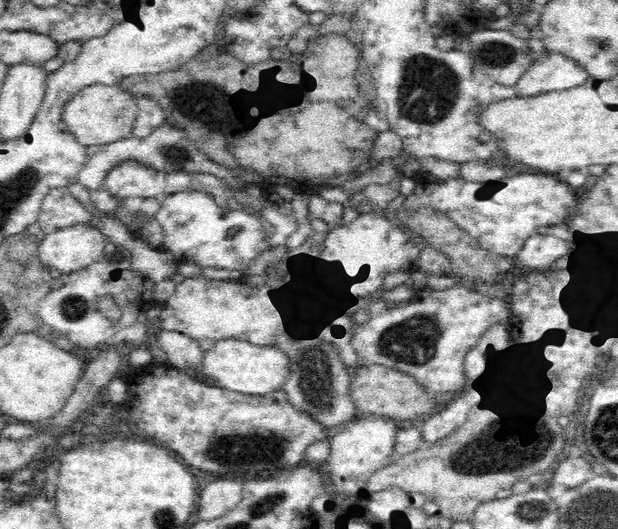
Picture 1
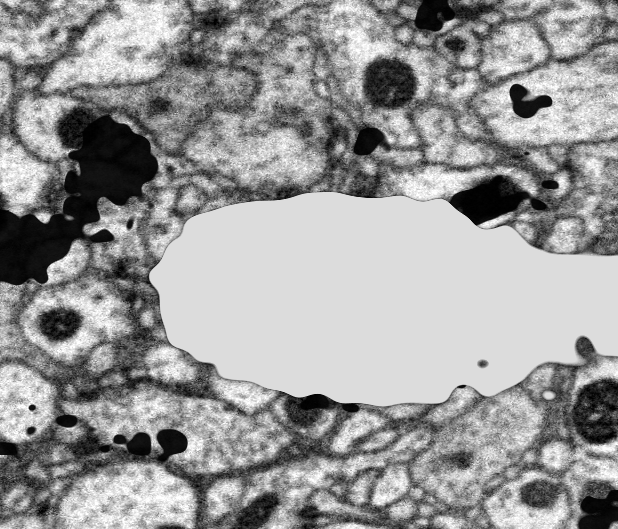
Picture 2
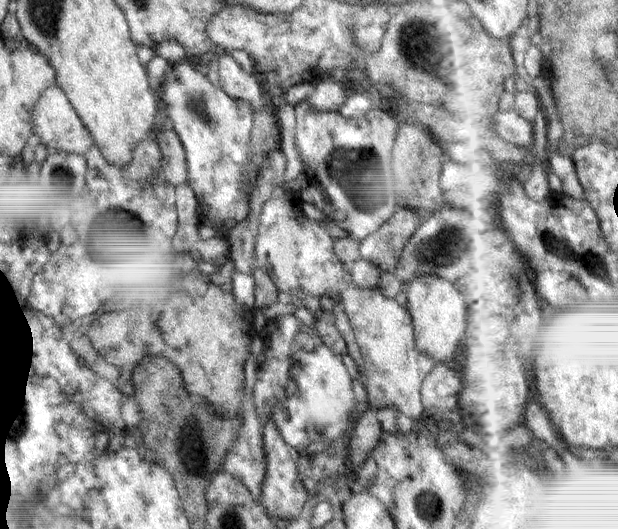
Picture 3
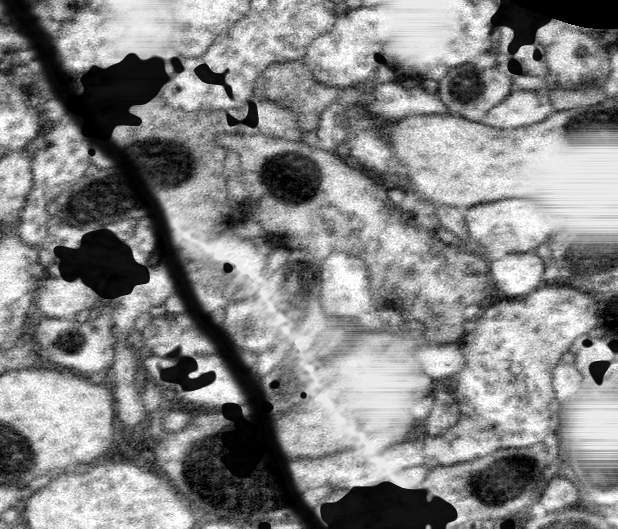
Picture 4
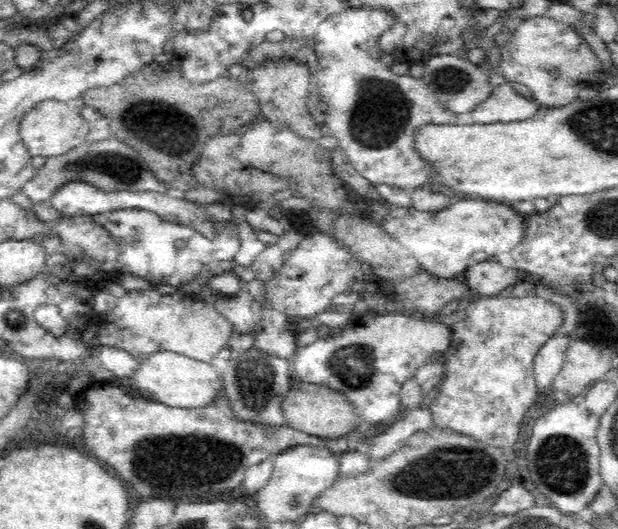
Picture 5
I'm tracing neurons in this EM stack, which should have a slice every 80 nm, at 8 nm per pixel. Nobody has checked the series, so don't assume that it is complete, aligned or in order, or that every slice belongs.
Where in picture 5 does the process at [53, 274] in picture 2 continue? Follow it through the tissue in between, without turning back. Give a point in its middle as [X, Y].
[8, 265]

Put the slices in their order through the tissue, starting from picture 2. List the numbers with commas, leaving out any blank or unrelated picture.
2, 3, 1, 5, 4

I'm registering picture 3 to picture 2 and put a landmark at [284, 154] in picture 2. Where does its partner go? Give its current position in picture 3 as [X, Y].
[208, 323]

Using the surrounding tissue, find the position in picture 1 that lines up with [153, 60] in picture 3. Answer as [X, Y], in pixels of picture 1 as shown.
[582, 178]

